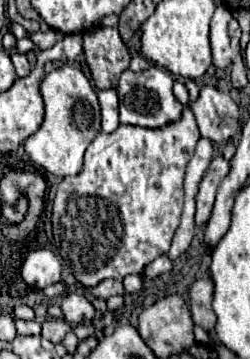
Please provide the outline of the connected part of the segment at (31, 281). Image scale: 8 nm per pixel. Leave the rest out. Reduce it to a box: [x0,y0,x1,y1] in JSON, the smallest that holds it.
[21,249,61,289]

